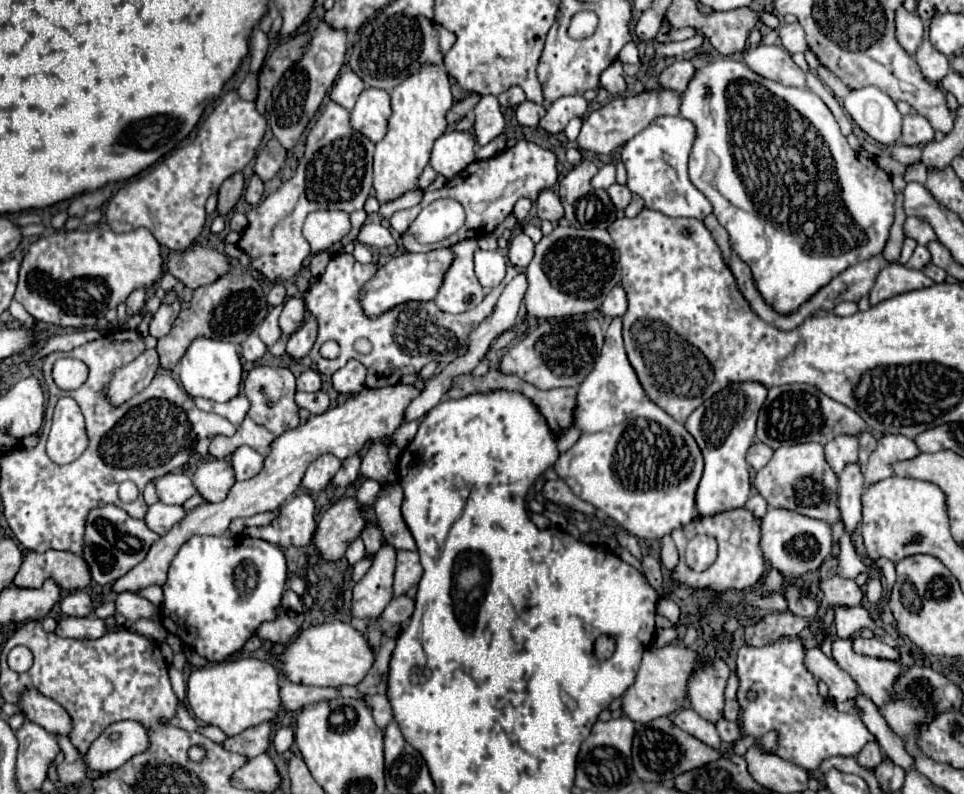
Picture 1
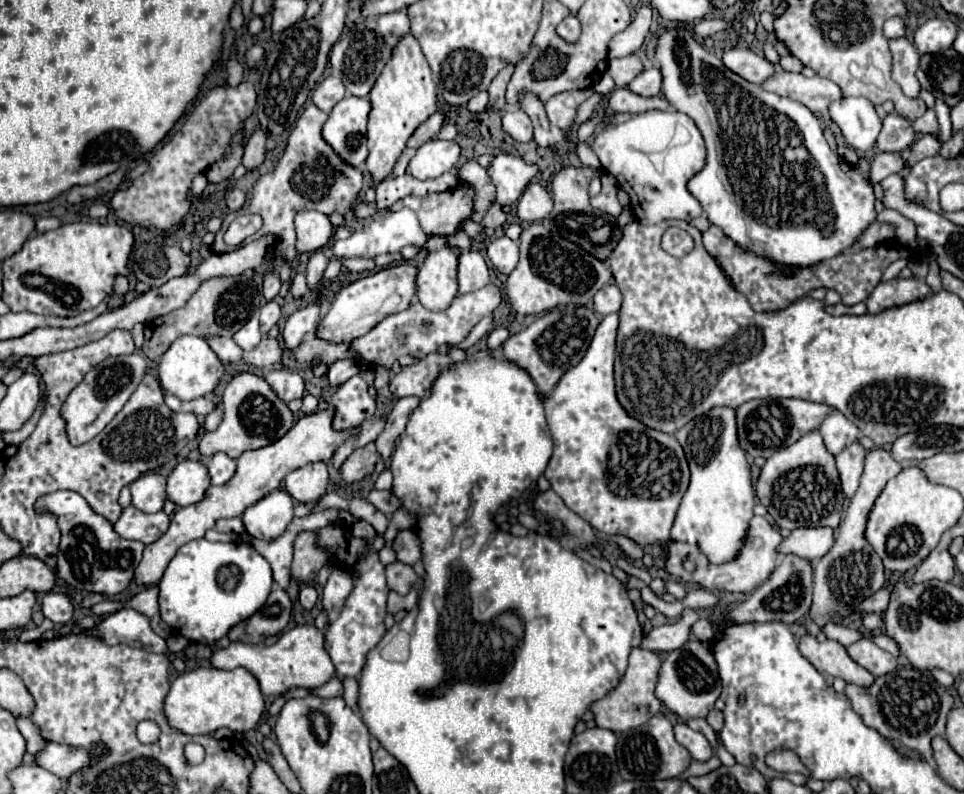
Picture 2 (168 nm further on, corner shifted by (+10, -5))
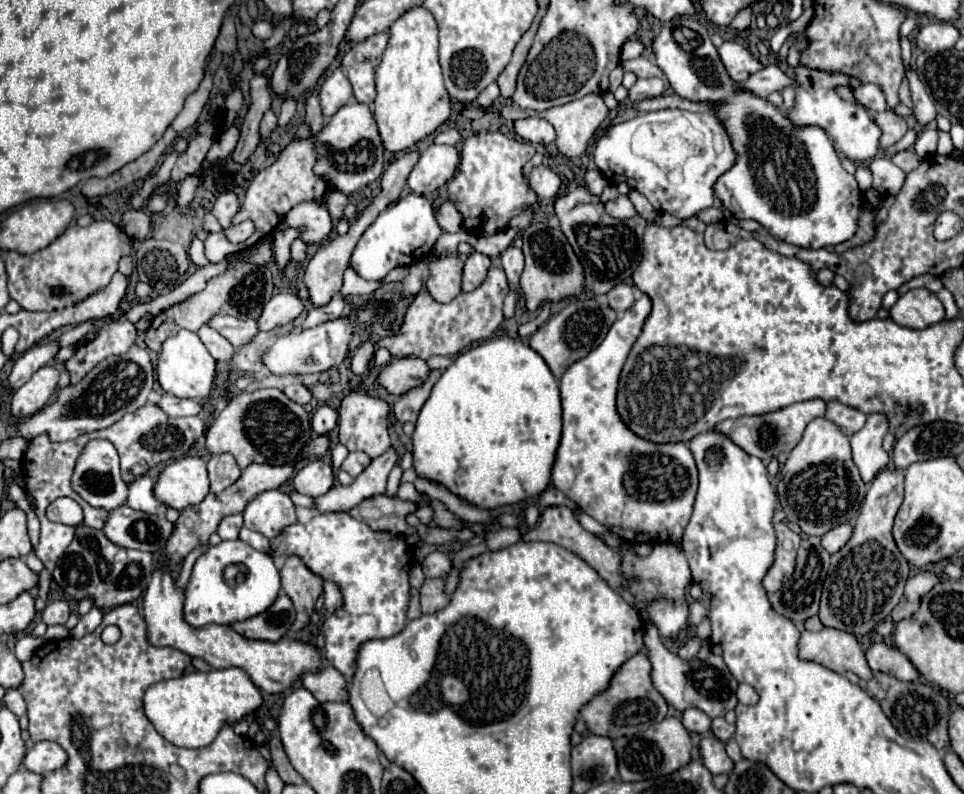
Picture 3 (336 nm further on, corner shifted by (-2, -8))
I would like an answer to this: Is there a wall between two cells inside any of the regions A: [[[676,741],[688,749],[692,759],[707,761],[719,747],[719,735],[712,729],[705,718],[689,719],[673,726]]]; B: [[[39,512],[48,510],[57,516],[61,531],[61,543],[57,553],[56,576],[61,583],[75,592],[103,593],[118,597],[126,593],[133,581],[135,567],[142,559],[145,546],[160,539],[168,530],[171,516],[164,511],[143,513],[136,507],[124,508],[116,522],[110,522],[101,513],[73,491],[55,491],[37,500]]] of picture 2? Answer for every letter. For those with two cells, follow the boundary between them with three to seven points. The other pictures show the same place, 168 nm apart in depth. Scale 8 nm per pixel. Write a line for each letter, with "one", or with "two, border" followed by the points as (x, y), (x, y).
A: two, border (687, 722), (691, 728), (703, 734), (714, 750)
B: two, border (113, 522), (112, 527), (121, 536), (140, 540), (145, 545)

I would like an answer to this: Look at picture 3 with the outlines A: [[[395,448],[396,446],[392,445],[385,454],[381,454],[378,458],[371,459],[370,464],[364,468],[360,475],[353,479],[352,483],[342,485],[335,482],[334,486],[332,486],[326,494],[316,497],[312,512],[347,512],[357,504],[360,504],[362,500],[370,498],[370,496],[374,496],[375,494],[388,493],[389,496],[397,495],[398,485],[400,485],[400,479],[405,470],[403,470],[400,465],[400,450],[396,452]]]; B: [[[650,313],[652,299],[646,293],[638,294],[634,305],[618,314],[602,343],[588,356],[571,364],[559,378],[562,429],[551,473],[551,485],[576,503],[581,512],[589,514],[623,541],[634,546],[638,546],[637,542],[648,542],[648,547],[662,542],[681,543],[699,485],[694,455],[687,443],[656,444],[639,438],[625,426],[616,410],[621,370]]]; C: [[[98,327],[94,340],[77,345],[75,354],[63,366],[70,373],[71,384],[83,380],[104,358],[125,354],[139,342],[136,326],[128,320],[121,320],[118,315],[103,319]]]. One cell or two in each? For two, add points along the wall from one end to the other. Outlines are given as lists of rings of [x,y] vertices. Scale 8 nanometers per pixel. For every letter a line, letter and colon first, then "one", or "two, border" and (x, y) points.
A: two, border (398, 461), (389, 471), (385, 492)
B: one
C: one

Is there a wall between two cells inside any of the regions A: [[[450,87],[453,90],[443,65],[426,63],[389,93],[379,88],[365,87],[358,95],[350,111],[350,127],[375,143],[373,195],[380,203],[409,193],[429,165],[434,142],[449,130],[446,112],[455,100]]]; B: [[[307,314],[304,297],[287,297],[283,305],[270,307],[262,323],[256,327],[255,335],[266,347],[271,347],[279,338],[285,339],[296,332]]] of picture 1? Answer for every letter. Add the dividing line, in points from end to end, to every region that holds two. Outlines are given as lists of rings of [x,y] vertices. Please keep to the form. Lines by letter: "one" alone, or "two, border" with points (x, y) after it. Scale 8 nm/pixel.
A: two, border (389, 92), (390, 115), (386, 121), (386, 131), (375, 143)
B: two, border (283, 305), (277, 319), (277, 324), (283, 337)

